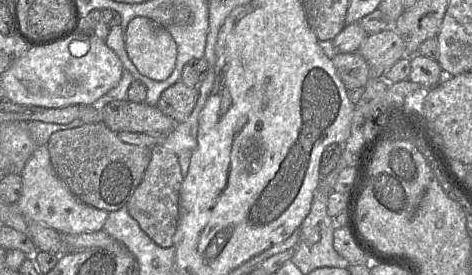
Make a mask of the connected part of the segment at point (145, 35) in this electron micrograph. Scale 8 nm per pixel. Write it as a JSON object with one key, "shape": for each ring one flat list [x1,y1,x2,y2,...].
{"shape":[[137,17,125,30,124,41,130,59,143,76,164,81,171,75,176,65,177,45,160,24]]}

